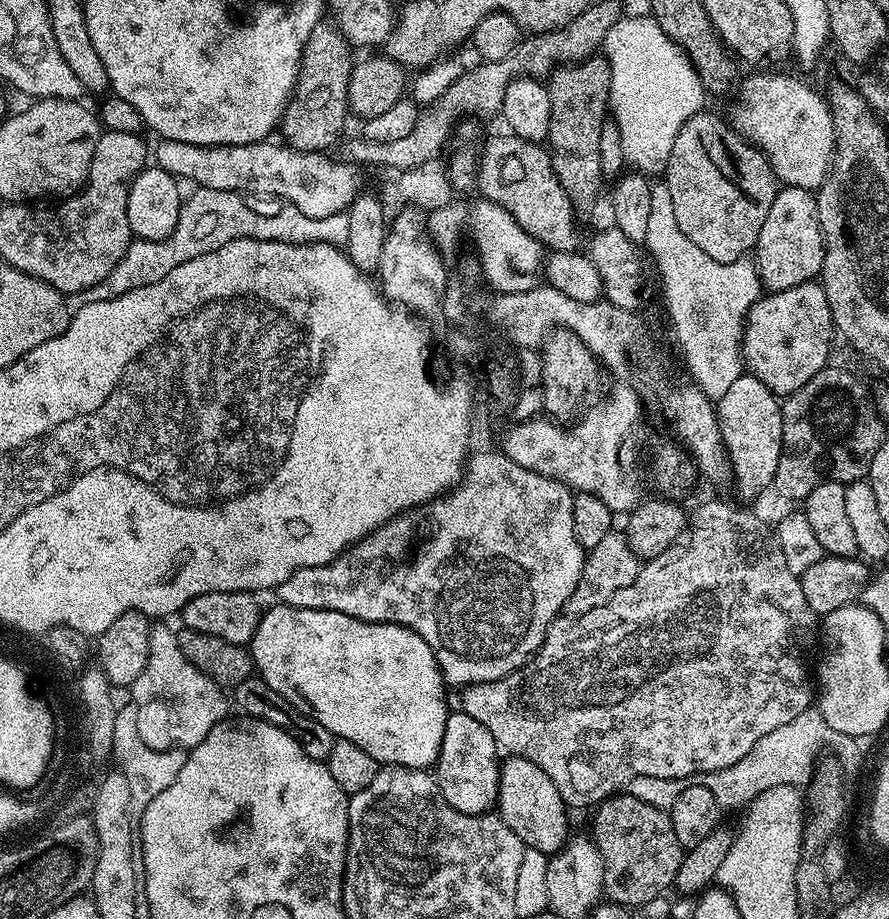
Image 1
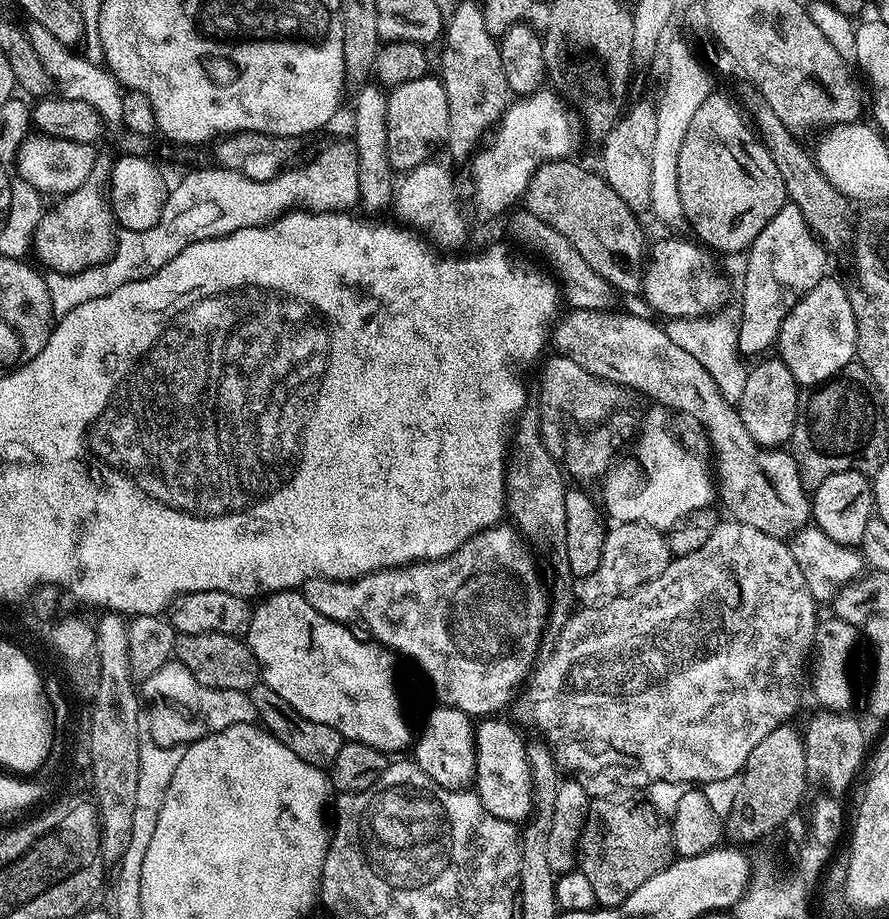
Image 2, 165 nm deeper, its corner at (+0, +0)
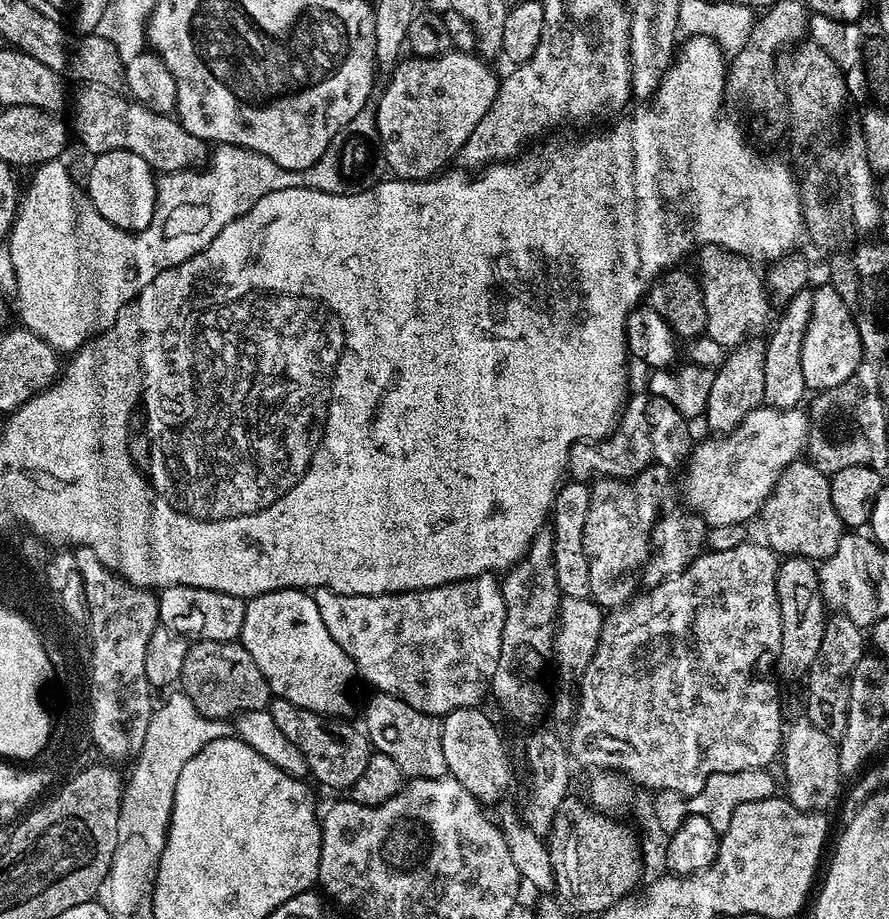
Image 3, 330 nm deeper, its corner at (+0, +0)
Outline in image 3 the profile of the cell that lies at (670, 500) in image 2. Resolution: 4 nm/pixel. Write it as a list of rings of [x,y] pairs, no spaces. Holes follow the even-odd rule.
[[[761,406],[756,408],[750,414],[746,414],[746,418],[740,425],[733,430],[733,432],[721,435],[719,438],[712,438],[716,440],[704,440],[693,447],[687,461],[686,469],[688,468],[688,504],[693,513],[701,516],[705,525],[717,528],[718,526],[730,526],[731,524],[747,525],[748,520],[756,520],[759,517],[760,509],[764,507],[766,498],[771,496],[772,489],[775,488],[778,478],[782,474],[782,470],[786,466],[790,466],[796,460],[801,459],[805,455],[808,446],[808,418],[807,415],[800,408],[769,408]]]

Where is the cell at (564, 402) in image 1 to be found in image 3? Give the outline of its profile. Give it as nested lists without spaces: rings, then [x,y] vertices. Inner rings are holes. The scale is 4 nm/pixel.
[[[651,464],[635,479],[595,479],[590,487],[590,510],[582,530],[582,546],[590,562],[591,599],[604,610],[615,610],[629,599],[630,592],[616,583],[635,568],[643,569],[652,551],[652,528],[662,515],[660,503],[672,492],[670,470]]]

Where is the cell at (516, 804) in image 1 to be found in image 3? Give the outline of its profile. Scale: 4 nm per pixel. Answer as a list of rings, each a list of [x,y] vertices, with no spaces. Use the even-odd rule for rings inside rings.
[[[483,707],[456,708],[448,713],[442,720],[442,752],[446,754],[446,764],[452,779],[462,782],[466,790],[481,805],[495,805],[503,801],[508,792],[508,787],[512,784],[512,760],[508,757],[508,748],[504,745],[504,736],[496,729],[496,724],[483,712]]]

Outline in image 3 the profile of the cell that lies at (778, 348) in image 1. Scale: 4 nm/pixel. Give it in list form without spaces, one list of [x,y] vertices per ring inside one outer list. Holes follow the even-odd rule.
[[[830,286],[816,288],[813,291],[813,306],[810,309],[809,324],[806,326],[805,338],[801,342],[802,378],[806,378],[806,389],[817,393],[837,388],[854,370],[858,370],[864,347],[860,345],[858,326],[846,310],[846,302]]]

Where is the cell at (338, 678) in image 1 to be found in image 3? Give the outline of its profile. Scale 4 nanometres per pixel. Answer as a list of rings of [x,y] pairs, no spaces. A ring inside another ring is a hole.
[[[279,588],[251,597],[246,603],[246,618],[242,618],[239,643],[250,650],[254,662],[258,662],[258,670],[262,670],[273,697],[294,702],[294,706],[302,706],[302,710],[314,710],[323,716],[351,717],[351,684],[352,679],[357,679],[357,666],[348,657],[346,650],[342,650],[342,646],[330,638],[330,630],[326,630],[326,622],[322,622],[322,614],[318,614],[318,606],[307,591]]]

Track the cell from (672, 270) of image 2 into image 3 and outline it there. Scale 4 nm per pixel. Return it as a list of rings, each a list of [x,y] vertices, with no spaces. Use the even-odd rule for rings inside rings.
[[[704,246],[699,249],[700,272],[698,279],[700,287],[704,289],[704,305],[706,306],[706,336],[712,339],[723,350],[731,350],[753,335],[752,328],[756,328],[768,316],[768,300],[770,292],[765,281],[755,272],[753,261],[728,252],[725,248]]]

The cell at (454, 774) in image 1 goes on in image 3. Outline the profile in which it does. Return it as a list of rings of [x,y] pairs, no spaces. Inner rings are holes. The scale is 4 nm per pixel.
[[[377,691],[364,708],[366,735],[375,751],[386,754],[398,762],[400,771],[408,778],[436,780],[449,775],[446,754],[442,752],[442,724],[425,712],[414,710],[405,700]]]

